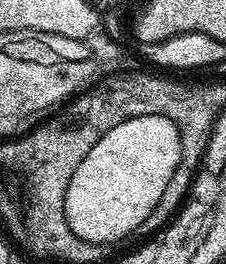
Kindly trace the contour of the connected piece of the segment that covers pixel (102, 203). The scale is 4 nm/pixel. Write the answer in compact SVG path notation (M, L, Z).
M160 114L153 116L137 116L133 120L125 120L117 124L93 148L89 148L89 156L77 164L77 172L65 187L61 201L65 220L81 240L102 242L104 244L119 244L122 238L131 238L137 224L145 220L153 212L157 200L165 192L169 180L173 180L173 172L177 172L177 164L183 154L183 141L179 135L177 124Z

